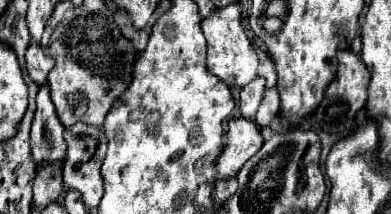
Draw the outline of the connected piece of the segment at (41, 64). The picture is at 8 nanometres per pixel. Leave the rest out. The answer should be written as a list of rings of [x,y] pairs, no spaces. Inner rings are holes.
[[[31,39],[29,45],[27,45],[25,59],[27,59],[27,71],[29,71],[31,79],[35,79],[35,83],[39,83],[39,85],[43,81],[47,81],[47,75],[53,69],[55,59],[49,57],[49,55],[45,55],[41,43],[37,43],[35,39]]]

